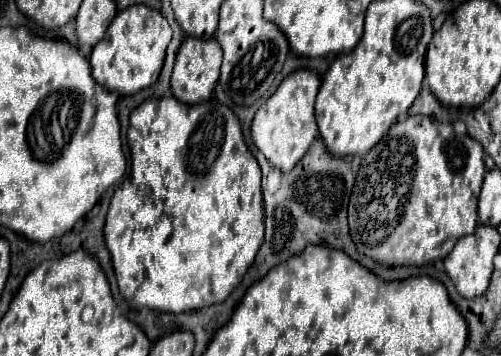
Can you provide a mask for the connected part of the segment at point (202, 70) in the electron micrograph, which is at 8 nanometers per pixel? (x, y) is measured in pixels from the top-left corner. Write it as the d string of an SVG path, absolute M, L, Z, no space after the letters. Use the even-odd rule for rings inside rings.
M196 37L184 39L184 43L178 49L174 71L172 71L174 97L186 105L208 101L220 77L220 63L222 63L222 49L216 39L196 39Z

